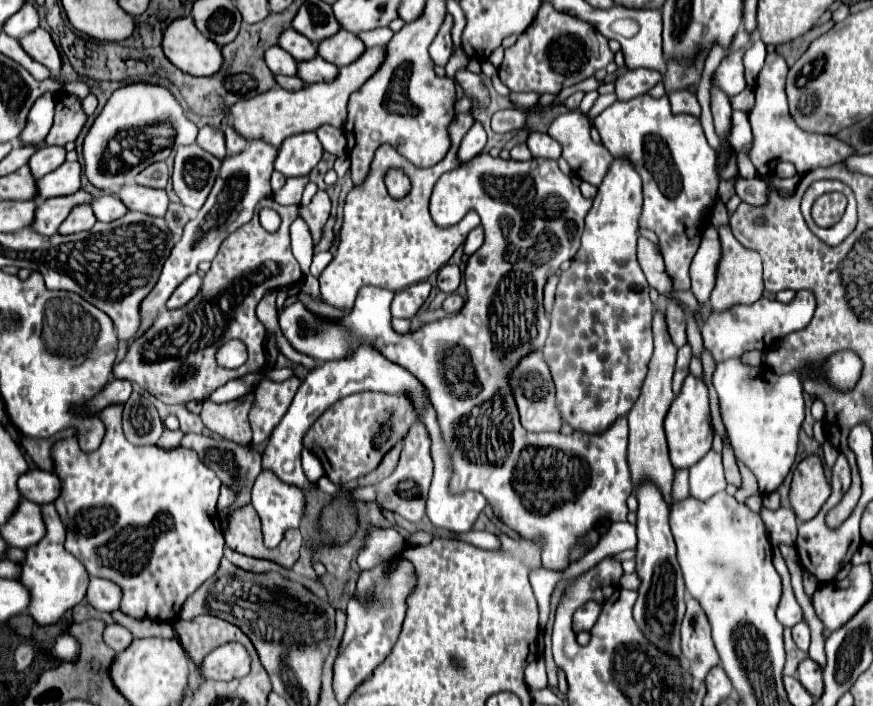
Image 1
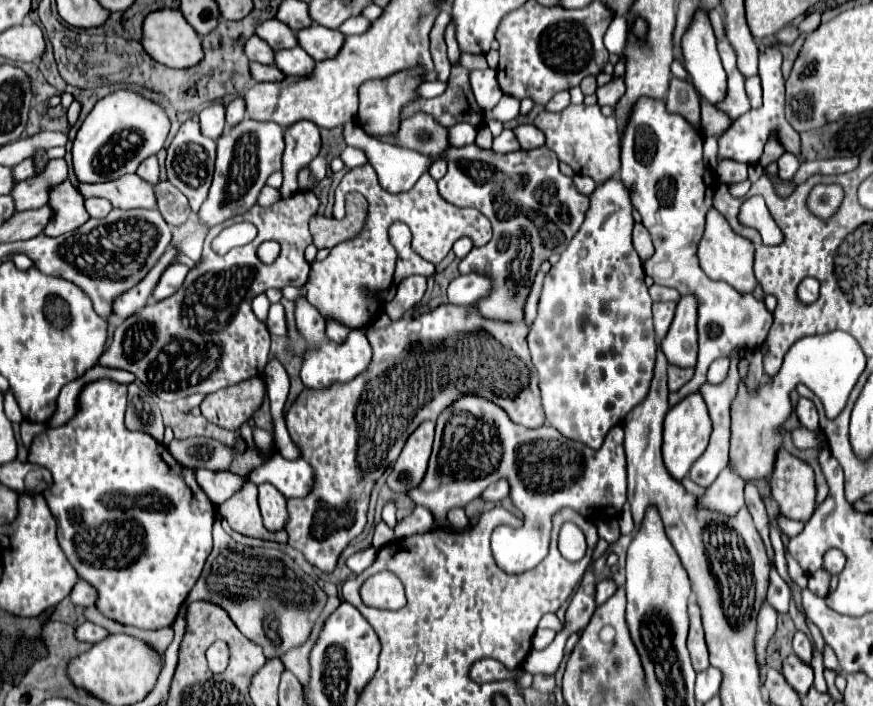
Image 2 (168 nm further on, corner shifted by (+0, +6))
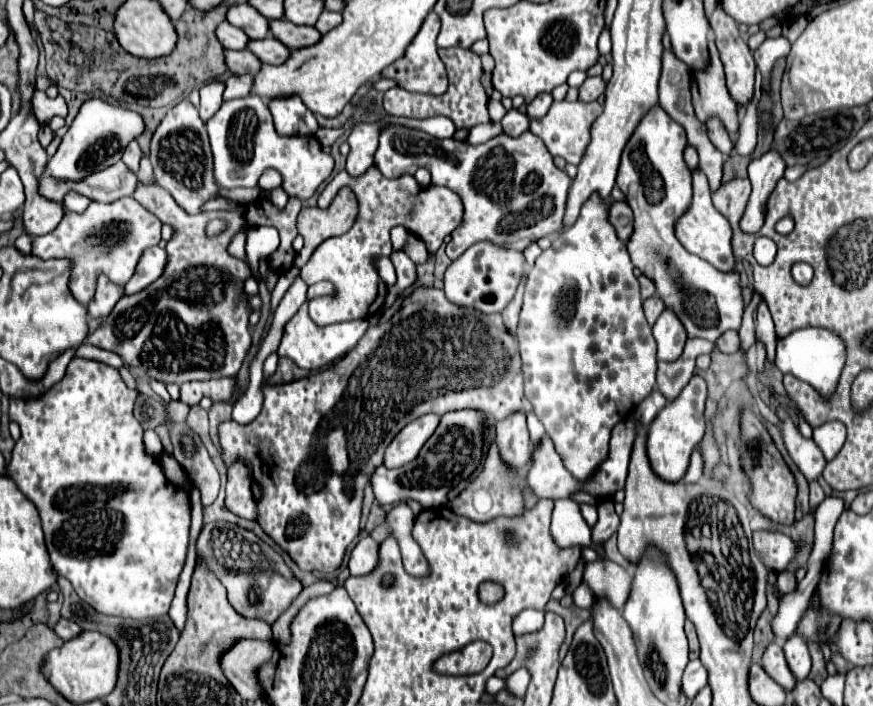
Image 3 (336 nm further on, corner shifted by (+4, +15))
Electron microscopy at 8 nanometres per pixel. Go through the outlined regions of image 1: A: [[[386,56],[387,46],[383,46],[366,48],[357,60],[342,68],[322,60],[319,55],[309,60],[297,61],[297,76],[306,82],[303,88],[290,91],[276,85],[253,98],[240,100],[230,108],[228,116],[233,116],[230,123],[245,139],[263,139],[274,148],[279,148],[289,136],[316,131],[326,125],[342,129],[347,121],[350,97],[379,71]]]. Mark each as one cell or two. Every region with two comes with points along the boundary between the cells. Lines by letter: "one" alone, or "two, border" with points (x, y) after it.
A: two, border (338, 68), (336, 75), (332, 79), (306, 84)

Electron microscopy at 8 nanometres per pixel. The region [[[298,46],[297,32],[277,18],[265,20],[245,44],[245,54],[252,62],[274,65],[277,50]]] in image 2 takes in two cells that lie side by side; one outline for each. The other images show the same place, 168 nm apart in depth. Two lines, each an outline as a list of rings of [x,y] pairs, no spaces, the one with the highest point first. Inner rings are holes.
[[[277,18],[265,20],[256,29],[255,35],[264,38],[267,45],[276,51],[298,46],[297,32]]]
[[[253,35],[247,40],[244,47],[245,54],[247,54],[250,61],[265,65],[274,65],[274,53],[276,50],[268,46],[264,38]]]

